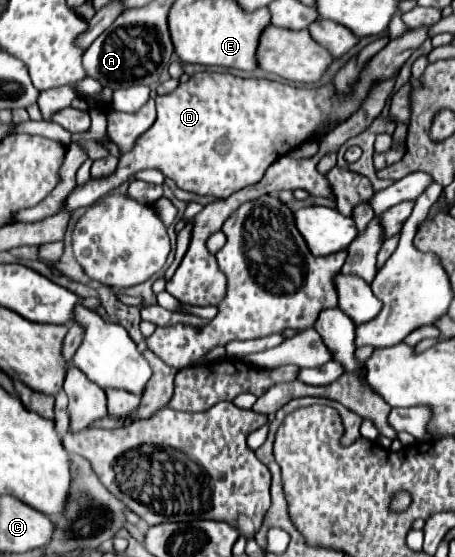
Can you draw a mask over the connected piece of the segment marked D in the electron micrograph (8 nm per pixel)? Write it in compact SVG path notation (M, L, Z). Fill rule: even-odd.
M413 29L407 31L407 35L399 39L391 39L387 47L383 47L373 59L369 59L359 73L359 79L353 83L353 91L349 95L341 95L335 91L333 83L327 83L323 87L315 89L303 89L303 87L293 87L285 85L279 81L269 81L269 79L253 79L253 77L235 77L231 73L195 73L187 83L181 83L173 93L167 95L157 95L157 119L155 123L135 141L133 149L119 159L119 167L111 177L105 179L91 179L83 187L75 187L75 191L69 195L65 209L75 211L79 207L89 207L97 199L101 199L107 191L119 187L123 181L127 181L131 175L143 169L159 169L165 177L173 179L179 189L191 191L195 195L213 195L219 199L225 199L233 195L235 191L241 191L249 185L255 185L265 169L283 157L285 153L291 153L299 145L307 143L309 139L315 139L315 135L321 131L321 127L327 127L331 123L339 125L341 121L349 119L361 103L367 99L371 87L379 81L393 79L397 77L405 61L411 57L411 53L427 39L427 29Z

